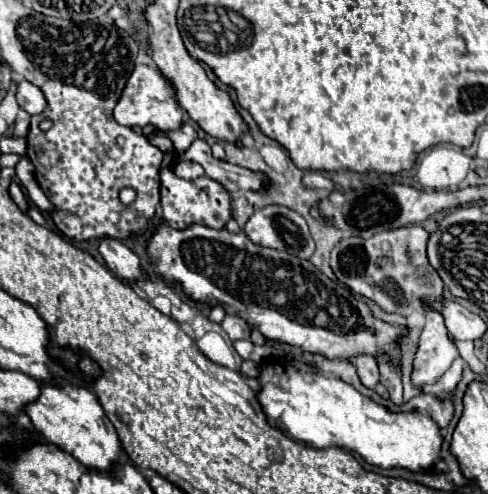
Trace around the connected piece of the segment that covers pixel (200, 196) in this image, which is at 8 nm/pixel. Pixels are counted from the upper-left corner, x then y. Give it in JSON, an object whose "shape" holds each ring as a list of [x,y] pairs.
{"shape":[[[172,168],[160,170],[160,205],[163,207],[163,219],[171,227],[187,227],[193,223],[205,223],[215,229],[223,229],[225,221],[231,217],[231,197],[225,187],[221,187],[217,181],[209,177],[197,177],[197,179],[179,179]]]}

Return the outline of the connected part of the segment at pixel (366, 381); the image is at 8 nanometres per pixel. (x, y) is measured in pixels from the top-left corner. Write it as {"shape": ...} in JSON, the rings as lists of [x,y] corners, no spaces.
{"shape":[[[361,355],[357,359],[351,361],[359,373],[359,379],[365,387],[369,389],[375,389],[375,385],[379,383],[379,365],[373,357],[367,357],[367,355]]]}

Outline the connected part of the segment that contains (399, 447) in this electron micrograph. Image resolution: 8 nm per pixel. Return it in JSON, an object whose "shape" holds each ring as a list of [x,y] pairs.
{"shape":[[[263,365],[257,381],[257,399],[267,423],[283,431],[289,439],[311,447],[351,449],[367,463],[383,469],[405,467],[411,471],[425,471],[439,459],[439,425],[419,411],[391,413],[339,377],[329,379],[321,373],[307,373],[283,365]]]}

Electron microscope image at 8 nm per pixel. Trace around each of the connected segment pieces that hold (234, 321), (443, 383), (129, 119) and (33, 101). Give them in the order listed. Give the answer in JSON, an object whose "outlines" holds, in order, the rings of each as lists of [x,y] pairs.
{"outlines":[[[[225,315],[225,319],[221,321],[221,327],[229,335],[231,341],[249,339],[249,333],[251,333],[251,327],[245,323],[245,319],[241,319],[237,315]]],[[[460,356],[457,357],[437,383],[427,384],[422,387],[423,393],[446,397],[460,381],[465,365],[464,360]]],[[[137,65],[131,77],[127,79],[127,85],[113,109],[113,117],[117,123],[127,127],[157,127],[157,129],[177,129],[183,123],[183,109],[179,107],[171,85],[159,75],[159,71]]],[[[21,81],[17,85],[17,103],[21,109],[25,109],[29,115],[37,115],[37,113],[43,113],[47,101],[45,101],[45,95],[41,93],[39,87],[35,87],[33,83],[29,81]]]]}

